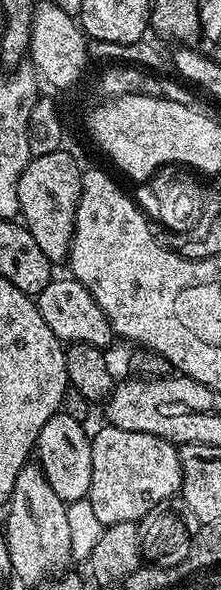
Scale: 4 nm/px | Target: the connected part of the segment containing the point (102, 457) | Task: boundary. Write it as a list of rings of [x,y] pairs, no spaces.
[[[104,425],[92,440],[92,472],[90,473],[90,489],[88,500],[94,505],[94,514],[105,527],[115,523],[136,523],[143,515],[150,513],[154,505],[172,499],[180,490],[182,481],[182,465],[177,444],[166,441],[154,433],[138,433],[130,429],[118,429]]]

